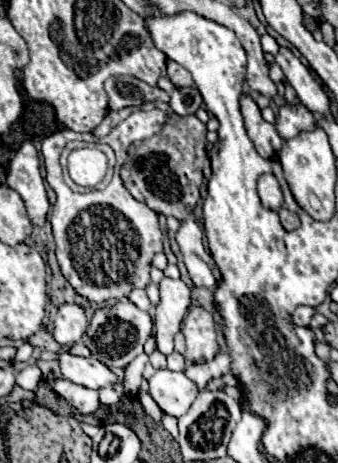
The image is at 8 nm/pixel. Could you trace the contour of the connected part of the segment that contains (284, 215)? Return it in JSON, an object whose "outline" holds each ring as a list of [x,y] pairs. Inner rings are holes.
{"outline":[[[280,210],[280,222],[282,222],[282,226],[288,230],[288,232],[292,232],[292,230],[296,230],[298,228],[298,224],[300,224],[300,220],[298,220],[298,216],[294,214],[294,212],[290,212],[290,210]]]}

